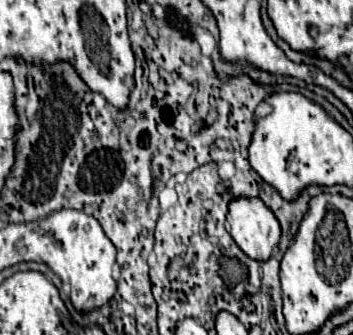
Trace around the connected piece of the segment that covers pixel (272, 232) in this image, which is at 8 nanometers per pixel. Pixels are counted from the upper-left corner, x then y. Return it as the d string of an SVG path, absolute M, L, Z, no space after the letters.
M261 199L231 201L227 221L231 225L231 237L247 257L265 261L273 255L281 239L281 227Z

